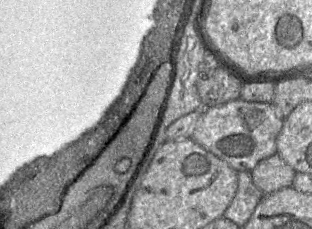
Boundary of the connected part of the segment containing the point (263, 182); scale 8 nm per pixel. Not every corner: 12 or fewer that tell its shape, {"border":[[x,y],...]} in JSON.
{"border":[[278,153],[250,172],[264,195],[292,186],[296,174]]}

